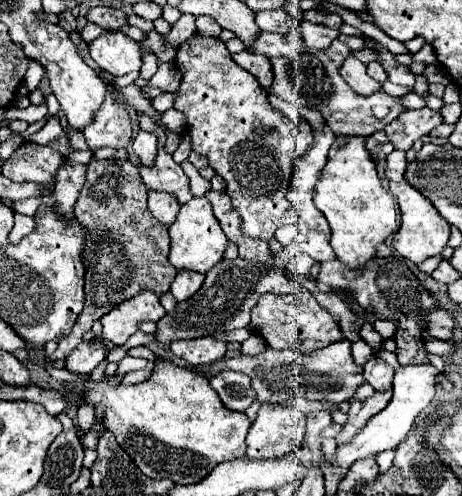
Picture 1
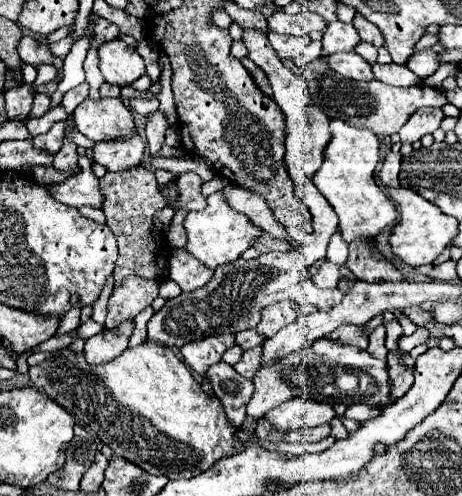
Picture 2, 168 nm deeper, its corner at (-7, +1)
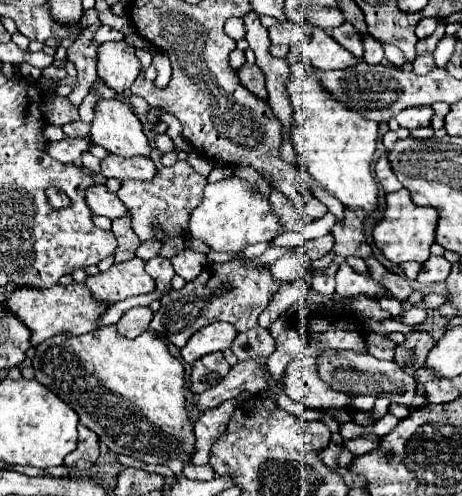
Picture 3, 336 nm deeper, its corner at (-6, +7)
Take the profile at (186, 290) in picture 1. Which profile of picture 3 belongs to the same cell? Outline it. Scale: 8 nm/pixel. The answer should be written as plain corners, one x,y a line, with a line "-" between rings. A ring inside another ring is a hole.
183,249
175,257
171,257
171,265
177,275
181,275
185,281
193,281
205,267
207,267
207,255
197,253
193,249

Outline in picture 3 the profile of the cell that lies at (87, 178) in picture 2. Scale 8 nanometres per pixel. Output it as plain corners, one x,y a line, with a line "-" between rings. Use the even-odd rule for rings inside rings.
91,185
91,189
87,189
87,207
93,215
105,215
109,219
117,219
127,211
119,197
107,191
105,185

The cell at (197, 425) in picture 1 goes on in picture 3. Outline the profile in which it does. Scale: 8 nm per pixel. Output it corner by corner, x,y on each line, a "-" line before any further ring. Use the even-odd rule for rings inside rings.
109,325
77,337
67,333
55,335
37,347
33,369
35,379
71,405
71,409
79,415
79,423
97,433
99,441
113,453
125,453
143,463
167,465
175,475
181,475
183,467
191,463
195,453
195,423
187,409
185,369
179,359
169,353
167,345
159,337
151,335
151,331
145,331
135,339
127,339
117,335
115,327

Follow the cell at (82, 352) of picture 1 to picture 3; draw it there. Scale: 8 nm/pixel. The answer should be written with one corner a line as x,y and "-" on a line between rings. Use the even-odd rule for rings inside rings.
133,307
123,313
123,317
115,323
117,333
123,333
123,337
137,337
143,331
147,331
149,321
153,317
153,311
149,307

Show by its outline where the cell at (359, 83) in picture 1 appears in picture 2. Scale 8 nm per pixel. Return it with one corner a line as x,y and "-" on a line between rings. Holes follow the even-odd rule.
330,53
330,55
324,55
324,61
332,71
348,79
356,79
356,81
374,79
370,63
366,63
358,53

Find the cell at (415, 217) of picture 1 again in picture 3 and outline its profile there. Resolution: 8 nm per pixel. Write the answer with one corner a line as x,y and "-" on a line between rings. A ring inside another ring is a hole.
407,189
389,193
385,203
387,209
381,223
373,227
375,245
391,263
405,263
405,261
425,263
429,259
429,247
435,241
435,223
439,223
439,213
435,213
435,209
431,207
415,205

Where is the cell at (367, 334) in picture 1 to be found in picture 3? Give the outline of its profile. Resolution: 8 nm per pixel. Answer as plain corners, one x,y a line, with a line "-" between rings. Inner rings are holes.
413,331
399,347
395,347
395,363
399,363
409,375
413,375
425,363
427,353
433,345
435,339
429,333

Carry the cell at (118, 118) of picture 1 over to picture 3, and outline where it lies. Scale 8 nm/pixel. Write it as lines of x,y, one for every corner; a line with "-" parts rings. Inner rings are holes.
109,153
105,159
101,159
101,173
105,177
115,177
121,181
147,181
155,177
157,169
149,157
115,157
113,153

